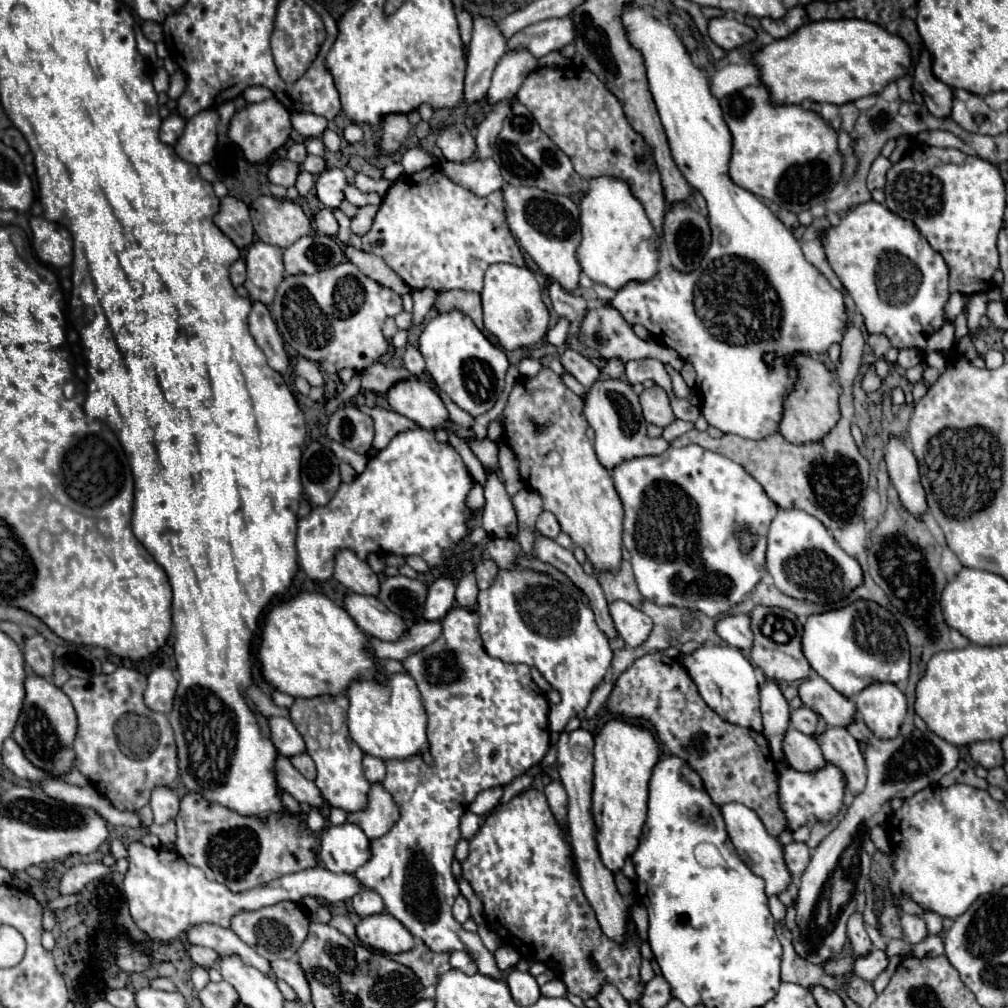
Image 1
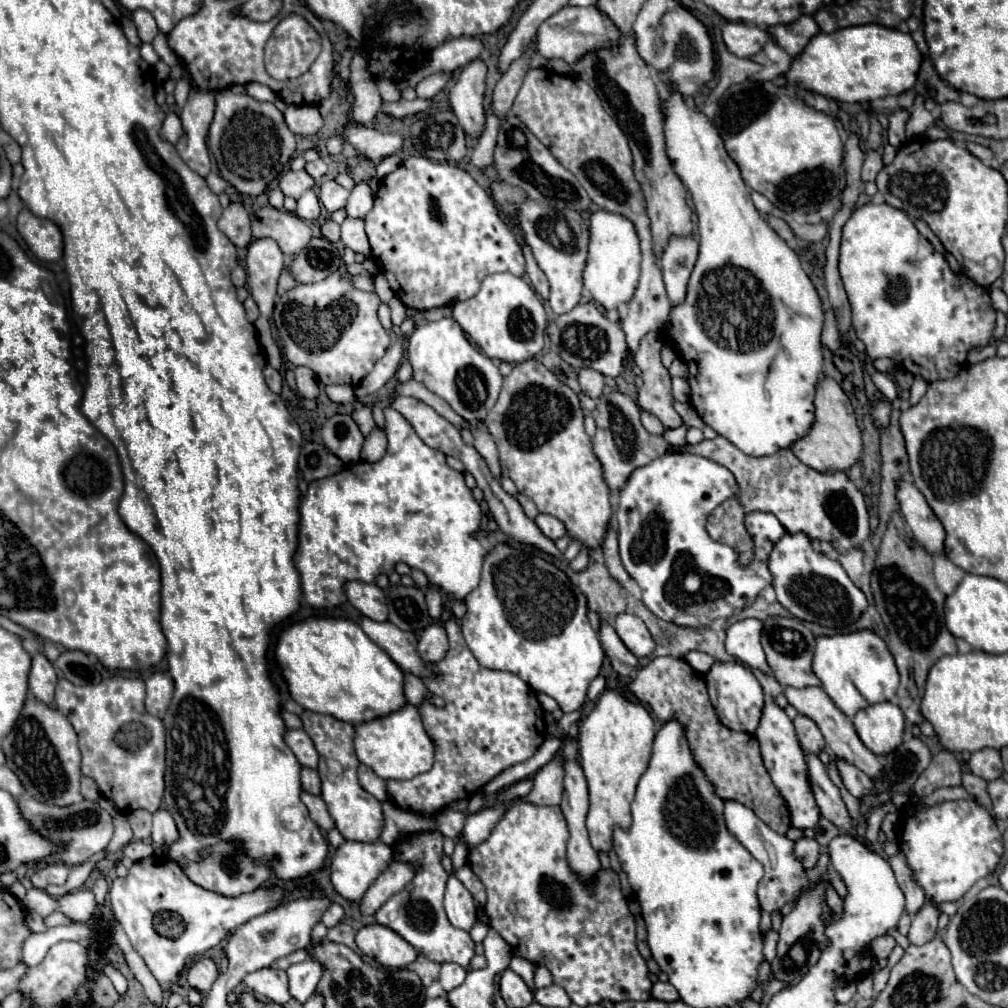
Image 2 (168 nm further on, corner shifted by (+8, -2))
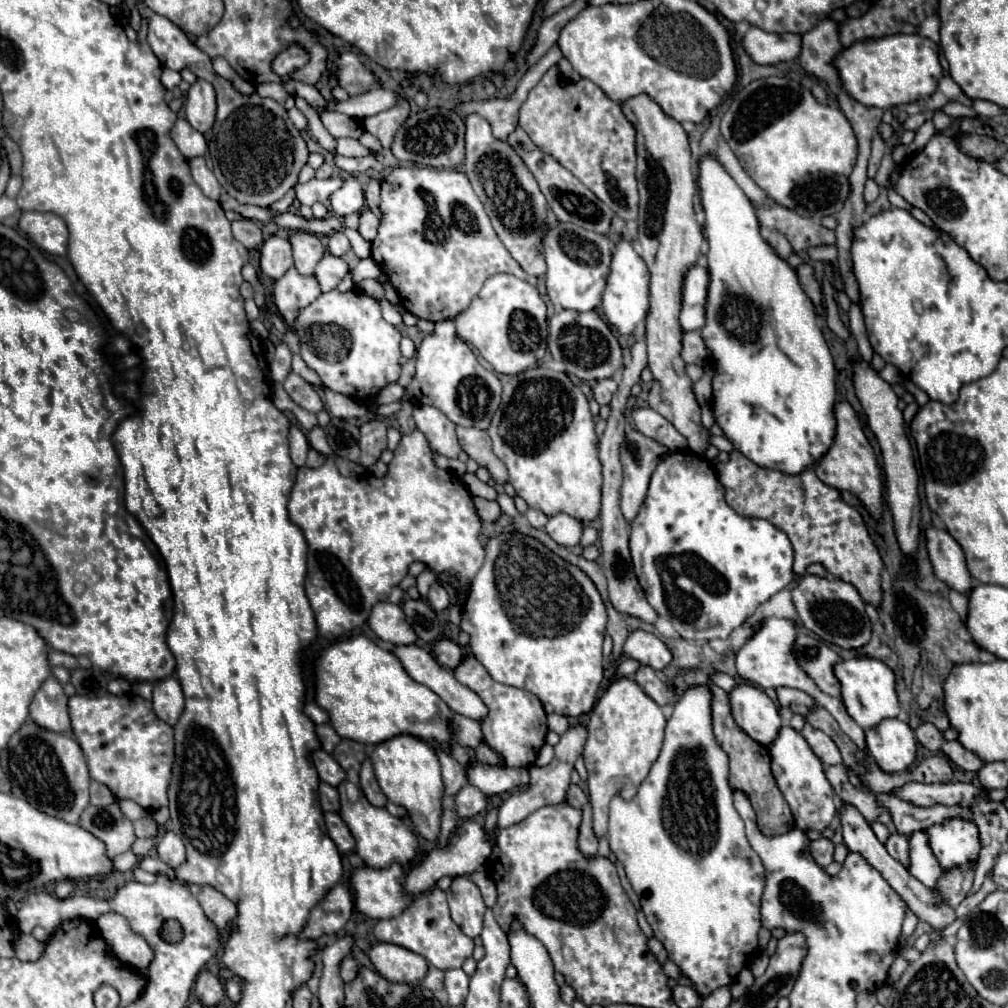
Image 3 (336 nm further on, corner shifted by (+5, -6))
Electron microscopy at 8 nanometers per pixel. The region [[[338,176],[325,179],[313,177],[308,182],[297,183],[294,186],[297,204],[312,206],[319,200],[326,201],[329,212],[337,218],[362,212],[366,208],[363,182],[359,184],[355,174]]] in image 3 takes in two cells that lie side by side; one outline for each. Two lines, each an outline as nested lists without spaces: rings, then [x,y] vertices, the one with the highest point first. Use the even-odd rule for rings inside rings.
[[[338,175],[325,179],[311,178],[308,182],[297,183],[295,187],[296,202],[299,205],[312,206],[314,202],[325,202],[343,186],[343,176]]]
[[[355,174],[343,176],[343,186],[326,200],[329,212],[333,216],[342,218],[348,214],[360,213],[366,208],[364,184],[359,184],[355,178]]]

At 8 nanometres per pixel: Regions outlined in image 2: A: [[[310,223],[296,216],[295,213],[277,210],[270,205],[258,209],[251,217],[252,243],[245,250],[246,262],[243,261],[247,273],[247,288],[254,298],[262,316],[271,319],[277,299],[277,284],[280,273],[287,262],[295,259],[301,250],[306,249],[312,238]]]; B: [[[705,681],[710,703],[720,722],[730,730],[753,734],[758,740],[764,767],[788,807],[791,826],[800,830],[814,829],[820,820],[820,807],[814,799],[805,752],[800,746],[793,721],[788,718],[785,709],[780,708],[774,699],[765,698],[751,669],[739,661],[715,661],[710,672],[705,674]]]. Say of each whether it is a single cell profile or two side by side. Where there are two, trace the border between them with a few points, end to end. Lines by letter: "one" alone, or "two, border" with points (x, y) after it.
A: two, border (253, 239), (266, 236), (271, 237), (279, 246), (286, 262)
B: two, border (766, 698), (761, 717), (753, 735)

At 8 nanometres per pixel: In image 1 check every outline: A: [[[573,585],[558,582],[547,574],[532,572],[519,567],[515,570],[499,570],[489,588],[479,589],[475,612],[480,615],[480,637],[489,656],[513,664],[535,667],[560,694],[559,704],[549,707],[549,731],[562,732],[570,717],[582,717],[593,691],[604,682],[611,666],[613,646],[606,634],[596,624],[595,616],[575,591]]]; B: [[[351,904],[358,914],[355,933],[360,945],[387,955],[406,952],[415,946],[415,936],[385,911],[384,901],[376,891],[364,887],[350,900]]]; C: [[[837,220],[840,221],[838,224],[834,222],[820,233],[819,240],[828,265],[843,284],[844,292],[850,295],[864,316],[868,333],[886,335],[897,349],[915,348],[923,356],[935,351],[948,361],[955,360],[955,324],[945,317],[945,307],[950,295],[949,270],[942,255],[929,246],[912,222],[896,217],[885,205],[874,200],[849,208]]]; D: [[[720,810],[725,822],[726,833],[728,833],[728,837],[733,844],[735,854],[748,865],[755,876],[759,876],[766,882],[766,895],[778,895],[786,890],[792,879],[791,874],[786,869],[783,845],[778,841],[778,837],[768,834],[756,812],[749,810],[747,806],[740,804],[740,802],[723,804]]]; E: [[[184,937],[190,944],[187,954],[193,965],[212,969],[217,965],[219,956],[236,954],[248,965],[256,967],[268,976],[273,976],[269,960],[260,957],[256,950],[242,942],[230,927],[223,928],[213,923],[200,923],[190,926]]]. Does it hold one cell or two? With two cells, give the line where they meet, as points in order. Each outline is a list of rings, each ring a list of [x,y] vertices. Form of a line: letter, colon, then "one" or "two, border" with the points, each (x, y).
A: one
B: two, border (385, 911), (364, 915), (358, 919)
C: one
D: one
E: two, border (190, 945), (199, 944), (211, 947), (219, 955)

